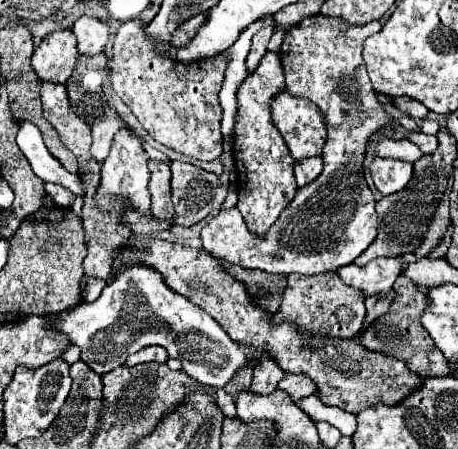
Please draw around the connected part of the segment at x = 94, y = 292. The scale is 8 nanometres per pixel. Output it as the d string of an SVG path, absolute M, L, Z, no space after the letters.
M85 277L81 283L81 295L83 301L95 301L101 295L101 289L105 287L103 279L93 279L93 277Z

